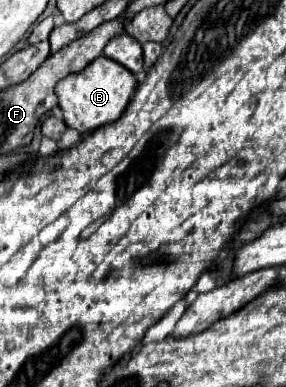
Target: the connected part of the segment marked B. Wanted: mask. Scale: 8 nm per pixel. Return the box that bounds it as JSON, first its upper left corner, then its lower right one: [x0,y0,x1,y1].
[56,55,138,135]

